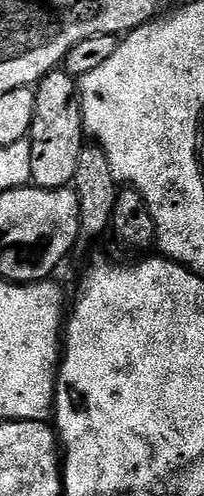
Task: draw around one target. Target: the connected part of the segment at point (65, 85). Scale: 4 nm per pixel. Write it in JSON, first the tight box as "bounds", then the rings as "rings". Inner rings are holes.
{"bounds":[28,68,83,190],"rings":[[[58,68],[37,83],[35,93],[35,116],[28,137],[31,182],[44,190],[64,190],[72,187],[83,145],[79,82],[65,73],[64,69]]]}

